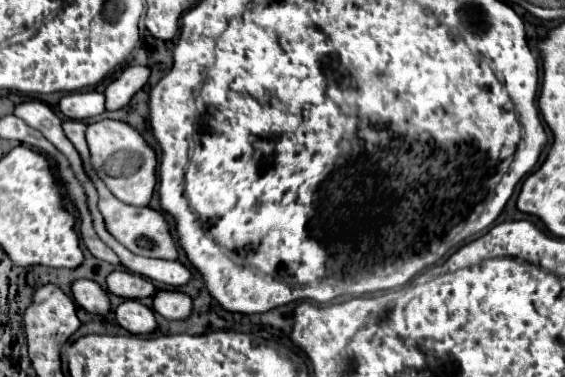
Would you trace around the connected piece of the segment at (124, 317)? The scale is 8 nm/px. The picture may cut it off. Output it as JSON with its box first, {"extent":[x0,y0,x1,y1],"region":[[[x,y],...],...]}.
{"extent":[116,299,156,335],"region":[[[126,299],[116,307],[116,321],[120,327],[124,327],[134,335],[152,333],[156,327],[154,313],[146,305],[134,299]]]}

